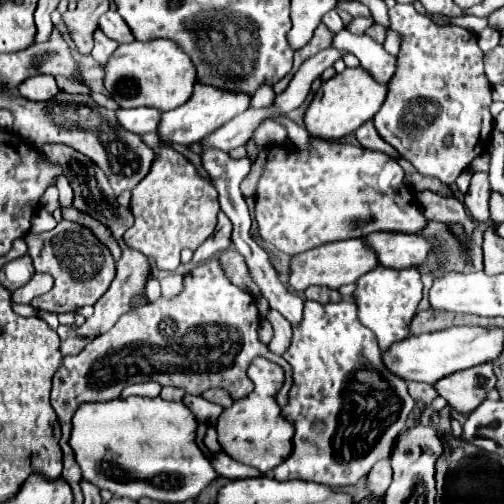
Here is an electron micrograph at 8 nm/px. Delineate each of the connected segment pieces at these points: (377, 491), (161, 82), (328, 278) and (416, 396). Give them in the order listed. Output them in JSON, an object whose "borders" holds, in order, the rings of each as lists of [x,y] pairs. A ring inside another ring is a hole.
{"borders":[[[[385,458],[379,460],[367,474],[367,490],[369,490],[367,498],[377,498],[377,496],[381,498],[383,492],[389,488],[389,484],[391,484],[391,466],[389,460]]],[[[149,40],[149,42],[131,42],[121,44],[107,64],[105,70],[105,90],[121,108],[139,108],[149,106],[161,112],[175,110],[189,100],[195,84],[195,68],[187,54],[171,40]]],[[[341,240],[323,244],[317,248],[311,248],[307,252],[301,252],[291,258],[289,262],[289,286],[293,290],[307,290],[309,286],[327,286],[327,288],[339,288],[343,284],[353,284],[359,276],[369,272],[377,266],[375,254],[369,248],[363,248],[363,240]]],[[[409,382],[409,394],[411,394],[411,398],[415,402],[421,402],[425,406],[429,406],[437,398],[437,394],[435,394],[431,384],[427,386],[427,384],[419,384],[419,382]]]]}

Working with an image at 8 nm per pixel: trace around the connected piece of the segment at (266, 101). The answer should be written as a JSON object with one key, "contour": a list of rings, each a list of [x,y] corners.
{"contour":[[[259,86],[257,92],[251,98],[249,108],[269,108],[271,102],[275,102],[275,92],[271,86]]]}

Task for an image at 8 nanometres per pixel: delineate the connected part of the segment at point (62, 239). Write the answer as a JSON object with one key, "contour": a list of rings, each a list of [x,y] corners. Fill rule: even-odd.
{"contour":[[[61,220],[53,230],[25,236],[29,246],[29,256],[37,272],[47,272],[55,278],[53,288],[47,294],[41,294],[31,300],[31,306],[37,310],[49,312],[75,312],[87,304],[95,304],[109,288],[115,278],[115,262],[107,246],[103,246],[89,228]]]}

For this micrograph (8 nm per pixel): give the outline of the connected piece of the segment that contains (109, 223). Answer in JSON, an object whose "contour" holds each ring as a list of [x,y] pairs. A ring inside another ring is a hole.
{"contour":[[[45,144],[41,148],[43,156],[47,156],[49,160],[59,160],[59,164],[63,164],[63,172],[67,176],[67,180],[71,182],[71,188],[75,192],[75,200],[73,200],[73,206],[79,210],[79,212],[85,212],[89,216],[93,216],[95,220],[99,220],[101,224],[105,224],[107,228],[111,228],[111,234],[115,236],[115,240],[121,240],[125,230],[131,228],[133,224],[133,214],[129,208],[117,204],[117,198],[111,190],[111,186],[107,184],[105,180],[105,174],[97,168],[95,162],[91,162],[87,156],[83,156],[81,152],[73,150],[71,146],[67,144]]]}

